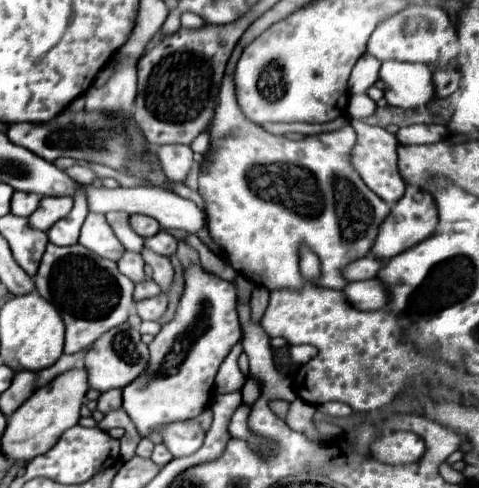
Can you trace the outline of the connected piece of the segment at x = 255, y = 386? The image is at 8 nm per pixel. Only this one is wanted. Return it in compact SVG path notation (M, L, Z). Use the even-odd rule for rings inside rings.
M247 377L246 383L241 390L242 392L242 401L246 403L246 405L253 405L254 401L258 399L261 393L260 383L255 379Z

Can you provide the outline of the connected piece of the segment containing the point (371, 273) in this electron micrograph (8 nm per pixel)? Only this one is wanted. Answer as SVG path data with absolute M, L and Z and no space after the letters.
M366 255L354 263L350 263L346 269L344 269L344 277L348 281L364 281L364 279L374 279L378 275L382 267L382 261L376 259L374 255Z

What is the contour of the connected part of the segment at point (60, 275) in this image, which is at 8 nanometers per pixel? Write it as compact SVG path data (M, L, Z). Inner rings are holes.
M48 243L36 273L36 291L60 311L66 325L64 353L72 355L84 351L102 333L128 319L134 283L118 271L114 261L96 257L86 247L80 247L80 243L72 247Z

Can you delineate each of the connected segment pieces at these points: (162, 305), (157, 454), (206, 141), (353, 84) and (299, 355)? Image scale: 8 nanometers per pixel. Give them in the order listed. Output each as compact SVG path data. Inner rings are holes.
M160 293L152 299L136 301L136 313L144 321L158 321L162 317L162 313L166 311L166 305L168 305L168 297L166 297L166 293Z
M160 443L160 445L156 445L154 451L152 451L152 461L154 461L156 465L164 467L168 461L172 461L172 455L170 455L170 451Z
M204 131L202 135L198 135L194 141L192 141L192 151L194 153L200 153L200 155L204 155L206 151L208 151L208 147L210 147L210 135Z
M362 55L360 61L354 65L348 87L352 95L360 95L364 93L372 83L376 83L378 79L378 69L380 69L380 61L372 55Z
M300 345L300 347L290 347L290 355L297 365L306 364L316 355L316 349L312 345Z

